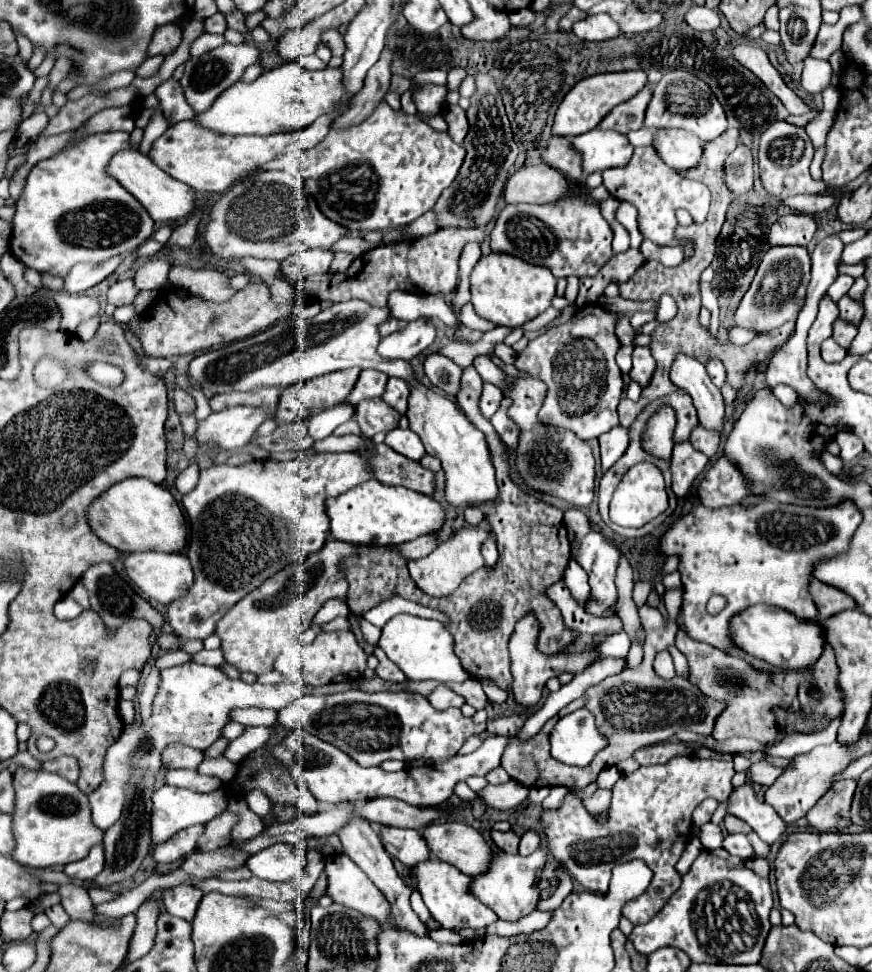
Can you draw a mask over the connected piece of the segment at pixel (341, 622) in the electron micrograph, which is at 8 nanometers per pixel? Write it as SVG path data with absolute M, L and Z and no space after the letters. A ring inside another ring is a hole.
M336 617L334 621L326 623L322 627L322 631L352 631L352 625L350 625L350 621L346 617Z

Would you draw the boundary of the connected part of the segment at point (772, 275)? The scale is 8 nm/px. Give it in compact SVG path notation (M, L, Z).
M772 247L764 255L750 283L750 289L742 297L742 303L736 311L736 325L754 329L760 335L764 331L780 327L786 321L794 321L802 307L808 281L810 281L810 255L806 247Z

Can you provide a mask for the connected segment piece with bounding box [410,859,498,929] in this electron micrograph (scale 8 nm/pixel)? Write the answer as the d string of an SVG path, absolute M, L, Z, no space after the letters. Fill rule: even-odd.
M428 859L428 861L414 865L410 871L416 879L416 891L422 895L428 911L442 927L454 929L454 927L468 925L472 929L480 929L480 927L488 927L490 923L494 923L498 919L492 909L488 909L480 899L470 895L470 891L468 891L470 877L464 875L462 871L458 871L456 867L452 867L450 863Z

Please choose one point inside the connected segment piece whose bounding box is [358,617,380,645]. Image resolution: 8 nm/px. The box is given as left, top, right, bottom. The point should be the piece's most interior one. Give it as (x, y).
(371, 633)

